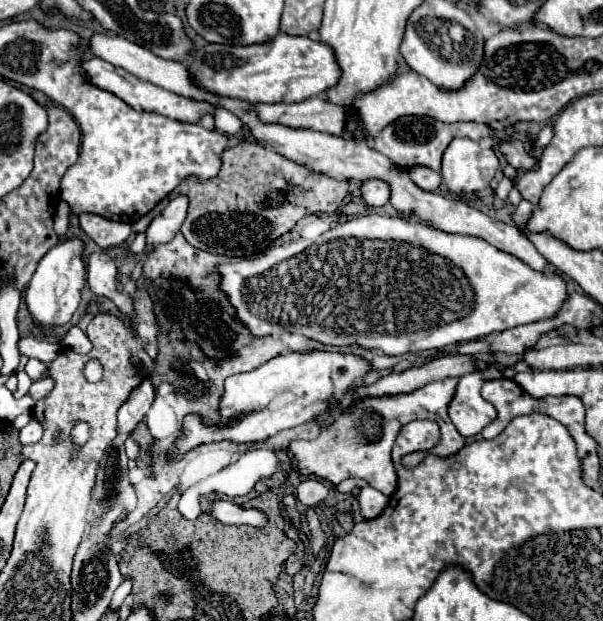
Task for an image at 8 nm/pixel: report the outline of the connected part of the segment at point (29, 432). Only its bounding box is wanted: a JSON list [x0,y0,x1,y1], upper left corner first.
[19,419,43,445]

